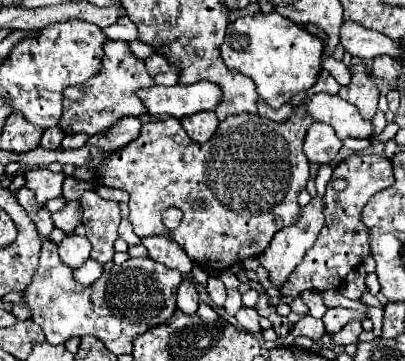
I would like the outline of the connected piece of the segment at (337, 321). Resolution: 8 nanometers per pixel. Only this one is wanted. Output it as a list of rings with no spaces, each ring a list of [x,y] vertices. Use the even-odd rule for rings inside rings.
[[[330,308],[324,314],[322,322],[324,322],[326,334],[334,334],[334,332],[338,332],[340,328],[344,328],[354,318],[360,320],[360,318],[364,318],[364,314],[362,312],[356,312],[356,310],[348,310],[348,308]]]

